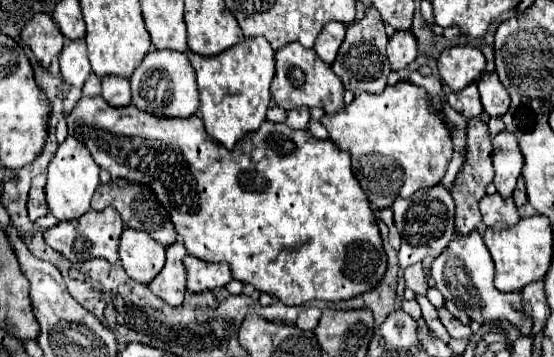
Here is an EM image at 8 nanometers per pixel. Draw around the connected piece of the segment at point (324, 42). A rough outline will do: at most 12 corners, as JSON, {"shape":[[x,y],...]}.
{"shape":[[329,22],[313,50],[325,64],[333,64],[345,26]]}

